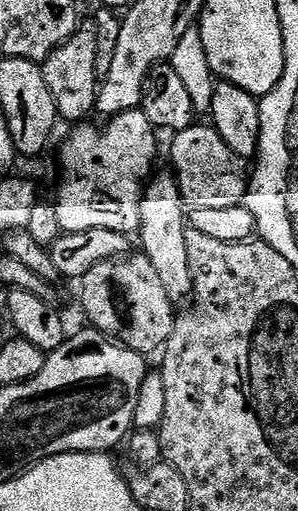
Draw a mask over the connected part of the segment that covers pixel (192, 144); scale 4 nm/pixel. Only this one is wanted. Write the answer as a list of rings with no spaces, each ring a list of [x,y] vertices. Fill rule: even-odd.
[[[194,123],[188,129],[175,134],[171,140],[171,168],[180,185],[180,194],[184,196],[185,206],[192,209],[234,207],[245,200],[250,180],[249,170],[244,170],[245,158],[230,151],[230,147],[226,147],[226,143],[211,124]]]

